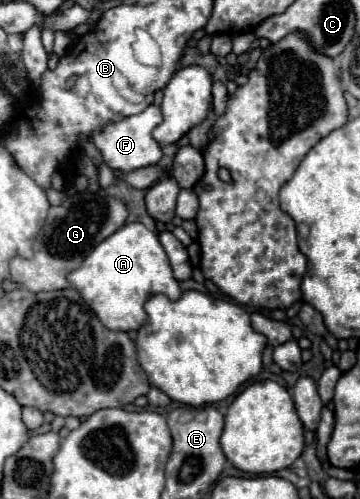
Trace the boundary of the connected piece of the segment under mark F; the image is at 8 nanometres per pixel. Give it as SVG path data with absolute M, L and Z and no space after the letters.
M151 104L141 114L127 116L127 118L123 118L119 122L107 122L99 132L91 134L91 142L101 152L103 162L109 168L121 168L121 170L129 172L129 170L153 166L153 164L157 164L161 160L161 148L151 136L153 128L159 122L161 122L161 110L155 104Z

